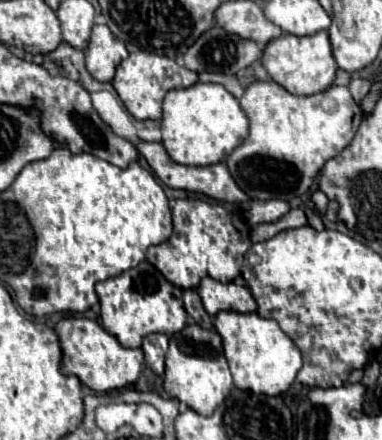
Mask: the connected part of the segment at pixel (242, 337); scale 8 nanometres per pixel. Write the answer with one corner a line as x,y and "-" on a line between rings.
219,311
215,317
215,329
223,339
225,357
235,387
263,395
279,395
291,387
297,371
301,369
301,351
281,331
277,321
263,319
257,313

